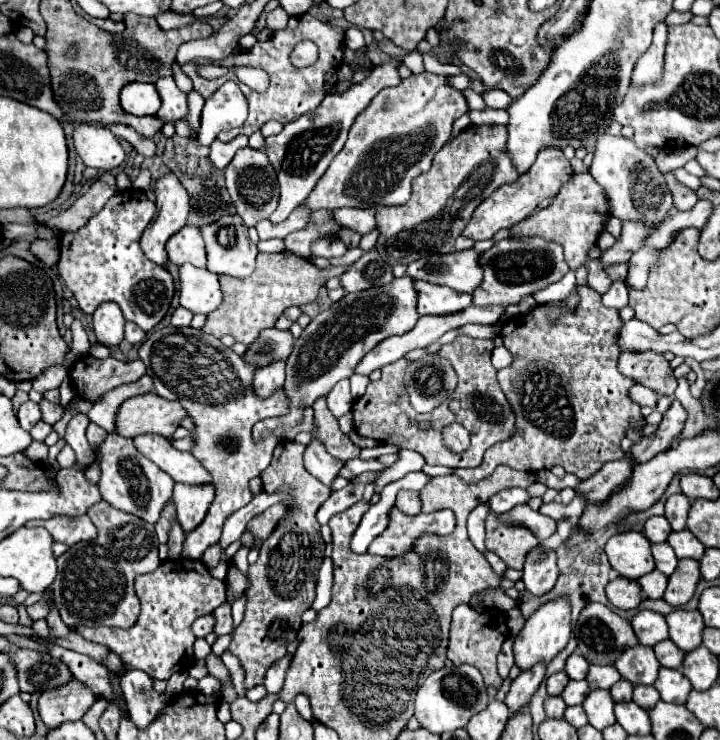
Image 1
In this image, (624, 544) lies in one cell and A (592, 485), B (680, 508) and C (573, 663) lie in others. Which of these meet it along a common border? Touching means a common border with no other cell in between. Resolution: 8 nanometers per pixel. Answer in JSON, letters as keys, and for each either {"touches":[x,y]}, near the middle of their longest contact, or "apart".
{"A":"apart","B":"apart","C":"apart"}

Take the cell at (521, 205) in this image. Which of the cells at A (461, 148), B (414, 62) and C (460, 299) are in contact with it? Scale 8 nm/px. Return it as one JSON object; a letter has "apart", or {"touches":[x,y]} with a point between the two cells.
{"A":{"touches":[486,198]},"B":"apart","C":"apart"}

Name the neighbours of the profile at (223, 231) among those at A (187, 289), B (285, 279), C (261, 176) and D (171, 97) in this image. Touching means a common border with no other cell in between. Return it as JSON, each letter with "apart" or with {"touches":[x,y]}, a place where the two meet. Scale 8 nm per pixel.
{"A":{"touches":[211,271]},"B":{"touches":[242,277]},"C":{"touches":[243,220]},"D":"apart"}

